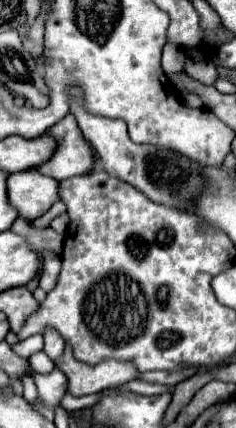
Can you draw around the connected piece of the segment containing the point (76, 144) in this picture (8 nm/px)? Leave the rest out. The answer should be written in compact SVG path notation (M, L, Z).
M71 114L57 122L47 134L55 140L57 148L45 164L39 164L33 170L39 170L39 174L61 182L71 176L87 174L93 168L95 156L91 152L91 146L81 136L81 130L77 128L77 122Z

